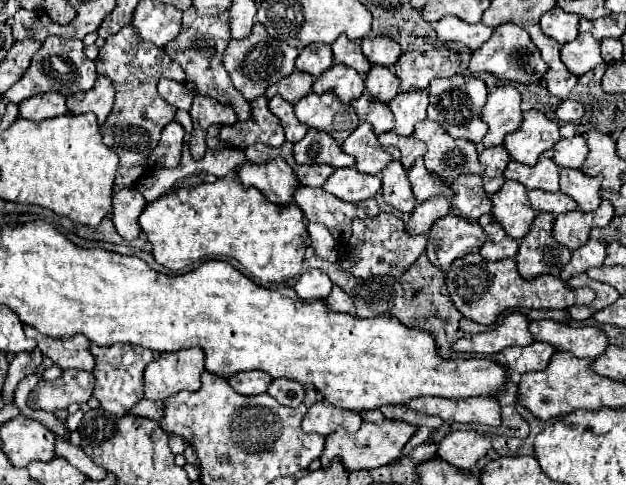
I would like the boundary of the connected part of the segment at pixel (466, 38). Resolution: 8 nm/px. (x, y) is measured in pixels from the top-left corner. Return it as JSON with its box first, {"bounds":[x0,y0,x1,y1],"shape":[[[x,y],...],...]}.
{"bounds":[431,16,493,50],"shape":[[[445,16],[437,22],[433,22],[431,26],[441,42],[457,42],[457,44],[463,44],[471,50],[477,50],[483,42],[487,42],[493,32],[493,28],[487,28],[481,22],[467,24],[457,16]]]}

